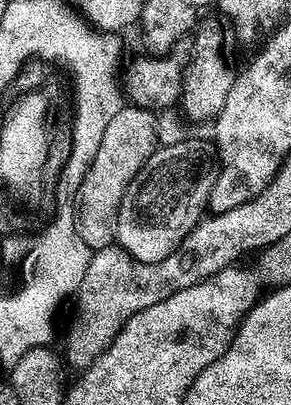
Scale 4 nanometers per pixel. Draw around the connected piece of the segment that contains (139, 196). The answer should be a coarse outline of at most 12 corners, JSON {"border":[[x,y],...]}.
{"border":[[174,141],[122,197],[116,243],[170,257],[205,218],[214,159]]}

